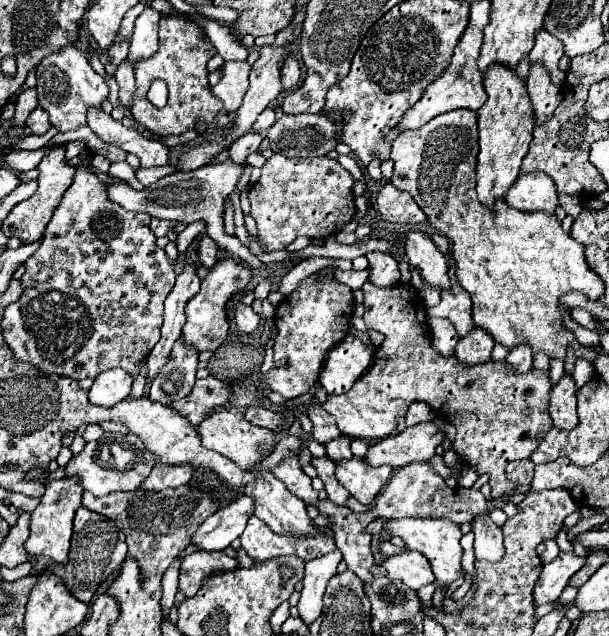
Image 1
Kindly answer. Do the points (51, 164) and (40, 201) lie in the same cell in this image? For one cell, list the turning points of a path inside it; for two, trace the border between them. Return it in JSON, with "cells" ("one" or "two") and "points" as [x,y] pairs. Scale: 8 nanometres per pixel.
{"cells":"one","points":[[45,183]]}

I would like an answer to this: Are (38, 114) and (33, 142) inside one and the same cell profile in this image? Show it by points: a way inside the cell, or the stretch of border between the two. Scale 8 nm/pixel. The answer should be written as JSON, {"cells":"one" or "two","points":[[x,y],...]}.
{"cells":"two","points":[[33,135],[46,134],[52,125]]}

